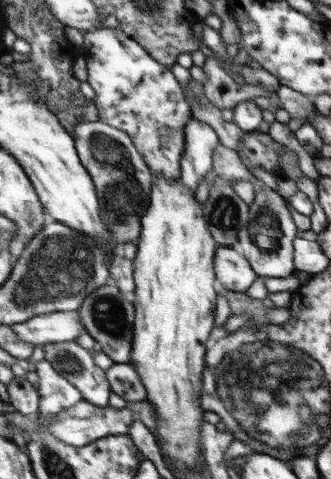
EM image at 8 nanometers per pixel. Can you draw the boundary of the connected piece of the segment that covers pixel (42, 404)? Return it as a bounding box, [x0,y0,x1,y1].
[36,359,83,418]

